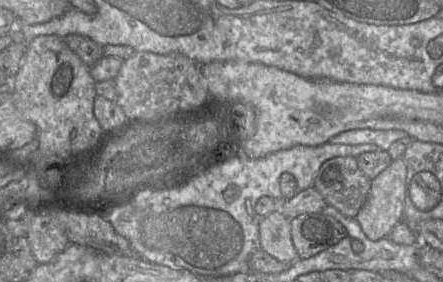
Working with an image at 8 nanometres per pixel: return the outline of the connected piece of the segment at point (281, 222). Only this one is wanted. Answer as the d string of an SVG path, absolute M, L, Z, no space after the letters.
M277 209L259 222L260 248L283 263L300 259L292 242L290 221Z

